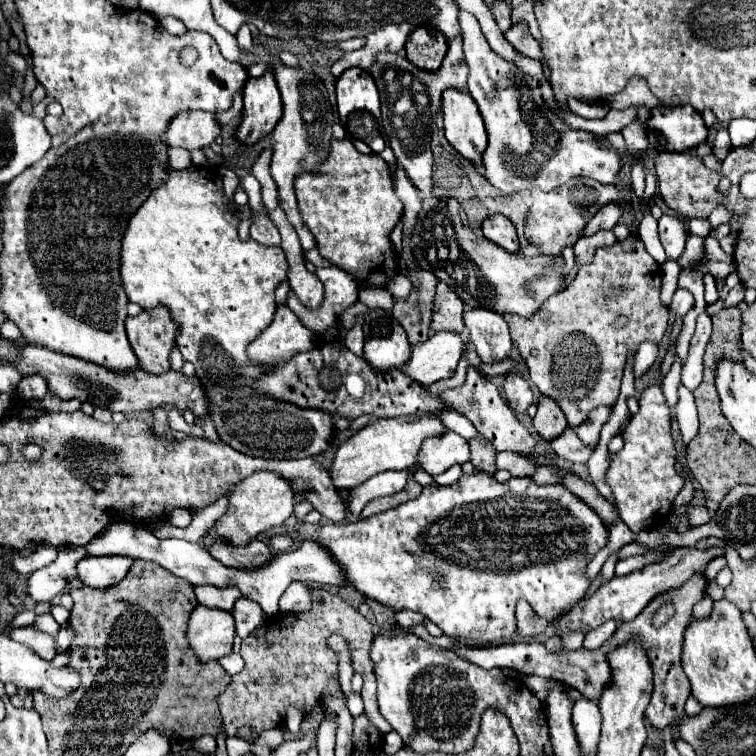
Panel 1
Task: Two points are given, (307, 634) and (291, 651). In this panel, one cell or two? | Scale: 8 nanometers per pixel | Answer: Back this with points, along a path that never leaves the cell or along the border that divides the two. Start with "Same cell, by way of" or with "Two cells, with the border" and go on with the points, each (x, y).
Same cell, by way of (293, 638)

